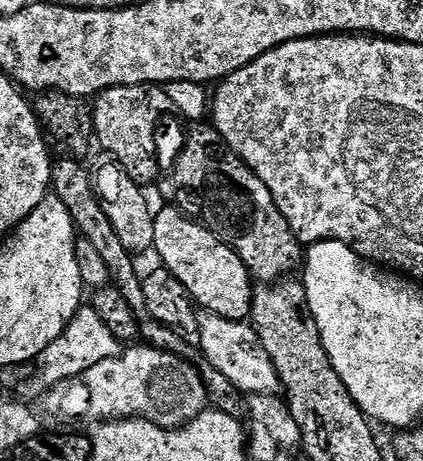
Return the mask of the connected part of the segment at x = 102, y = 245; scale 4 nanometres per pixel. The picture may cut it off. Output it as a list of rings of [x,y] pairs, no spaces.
[[[72,156],[66,158],[57,157],[53,161],[52,166],[52,190],[59,198],[63,205],[70,212],[73,222],[79,235],[93,243],[94,250],[97,250],[102,264],[107,267],[109,277],[113,280],[114,288],[116,288],[131,312],[136,315],[136,320],[140,323],[140,336],[145,345],[149,348],[161,348],[167,352],[173,352],[179,356],[183,356],[186,360],[191,360],[195,364],[196,369],[200,372],[206,390],[208,391],[211,403],[215,405],[219,411],[226,413],[228,416],[237,418],[243,417],[246,412],[246,400],[240,389],[236,388],[230,382],[230,378],[226,378],[226,374],[222,374],[222,370],[218,370],[208,360],[204,359],[204,354],[200,350],[199,343],[192,344],[187,335],[183,332],[177,332],[174,328],[167,328],[162,322],[158,322],[146,310],[146,302],[144,301],[144,281],[138,274],[136,266],[133,262],[133,253],[128,252],[122,240],[118,237],[118,232],[110,223],[110,218],[106,215],[104,208],[101,206],[100,199],[97,197],[95,190],[95,181],[93,180],[91,171],[89,172],[81,165],[79,159]]]

